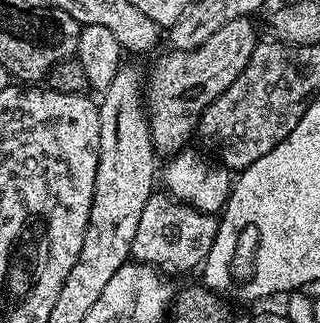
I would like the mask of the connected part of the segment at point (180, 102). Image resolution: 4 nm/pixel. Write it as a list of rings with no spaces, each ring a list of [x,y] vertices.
[[[250,17],[232,19],[232,23],[224,23],[220,31],[216,31],[198,49],[191,51],[174,51],[154,69],[154,78],[149,78],[148,93],[152,100],[148,105],[150,114],[150,131],[159,146],[178,151],[192,137],[196,122],[207,105],[215,101],[248,67],[248,59],[252,59],[252,51],[260,40],[259,30],[254,30]]]

